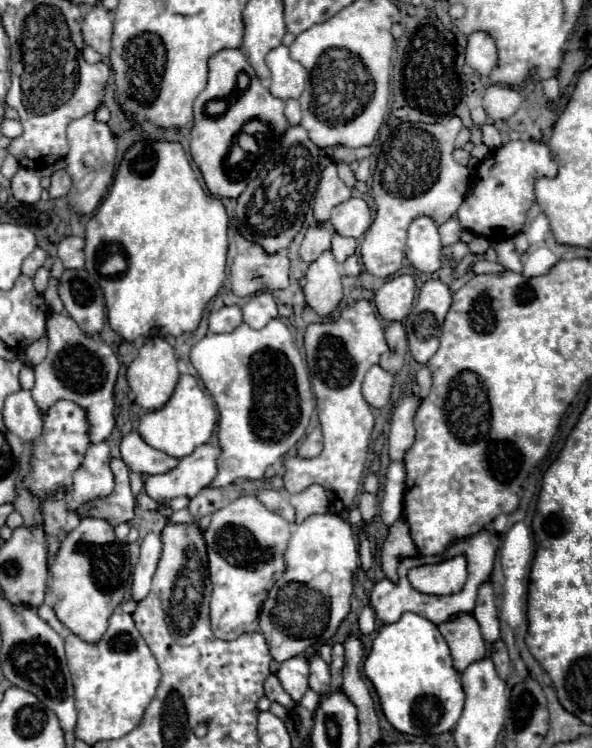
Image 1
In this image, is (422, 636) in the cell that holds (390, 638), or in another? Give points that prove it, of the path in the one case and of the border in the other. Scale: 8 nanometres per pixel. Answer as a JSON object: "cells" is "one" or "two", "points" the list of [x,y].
{"cells":"one","points":[[406,634]]}

